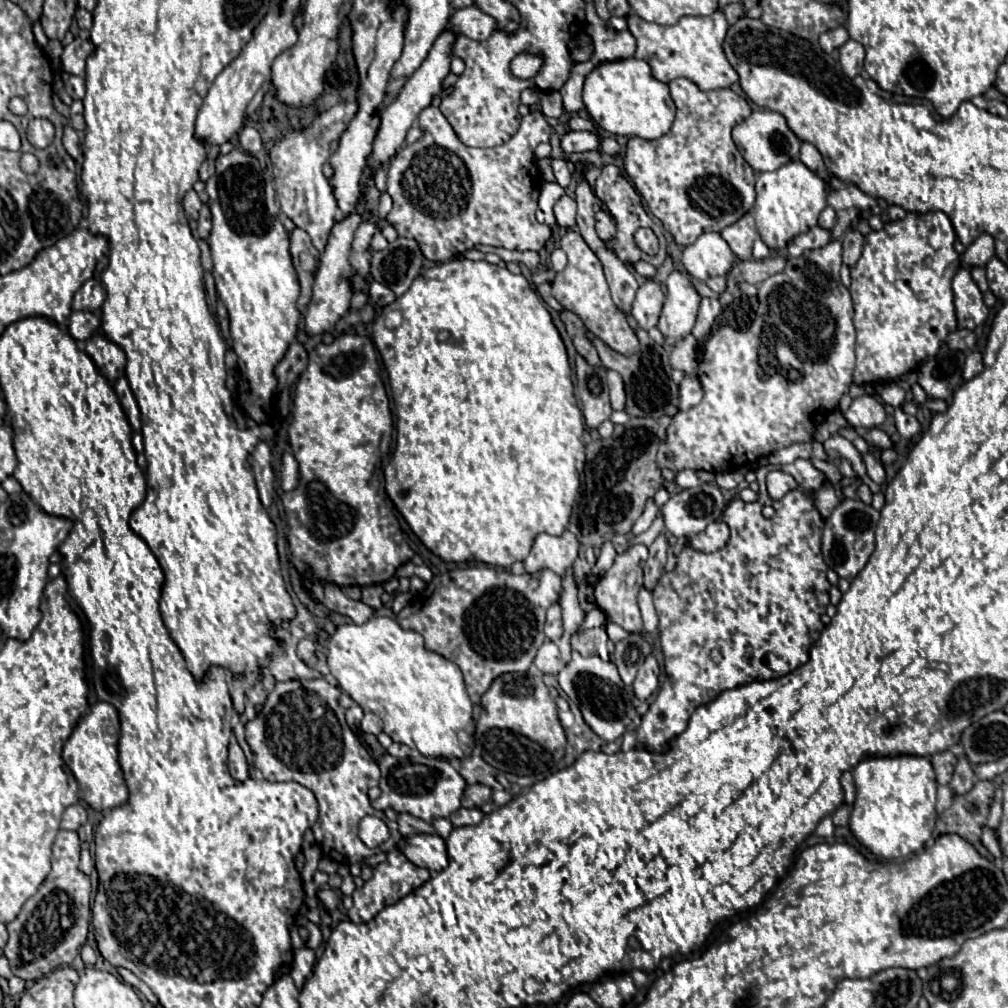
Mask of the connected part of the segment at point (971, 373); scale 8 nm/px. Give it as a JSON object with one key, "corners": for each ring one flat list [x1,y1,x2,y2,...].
{"corners":[[971,352,965,360,965,368,963,368,963,380,973,380,977,374,981,374,983,370,983,360,979,352]]}

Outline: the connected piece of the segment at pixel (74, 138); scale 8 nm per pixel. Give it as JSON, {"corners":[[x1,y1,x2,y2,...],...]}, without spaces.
{"corners":[[65,128,62,142,65,150,73,159,78,159,82,155,79,135,73,128]]}

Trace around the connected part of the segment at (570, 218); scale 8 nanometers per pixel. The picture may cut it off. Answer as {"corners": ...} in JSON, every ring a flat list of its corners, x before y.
{"corners":[[561,196,555,204,555,218,557,224,563,228,575,228,575,212,577,212,577,204,573,198,569,196]]}

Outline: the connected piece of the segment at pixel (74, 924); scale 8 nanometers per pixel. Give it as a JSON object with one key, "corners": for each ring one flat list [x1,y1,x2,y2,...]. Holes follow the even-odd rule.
{"corners":[[59,830,55,842,53,842,53,854,51,854,51,872,39,886,37,894,29,898,19,916,7,924,9,932,9,944,13,946,9,952,9,964,13,976,19,976,23,980,37,980,51,970,57,970,61,966,67,966,73,962,73,958,79,954,81,946,87,940,87,928,91,920,91,908,89,908,89,894,91,884,89,876,85,876,79,870,79,838,77,832],[15,946,23,946,23,952,15,952]]}

